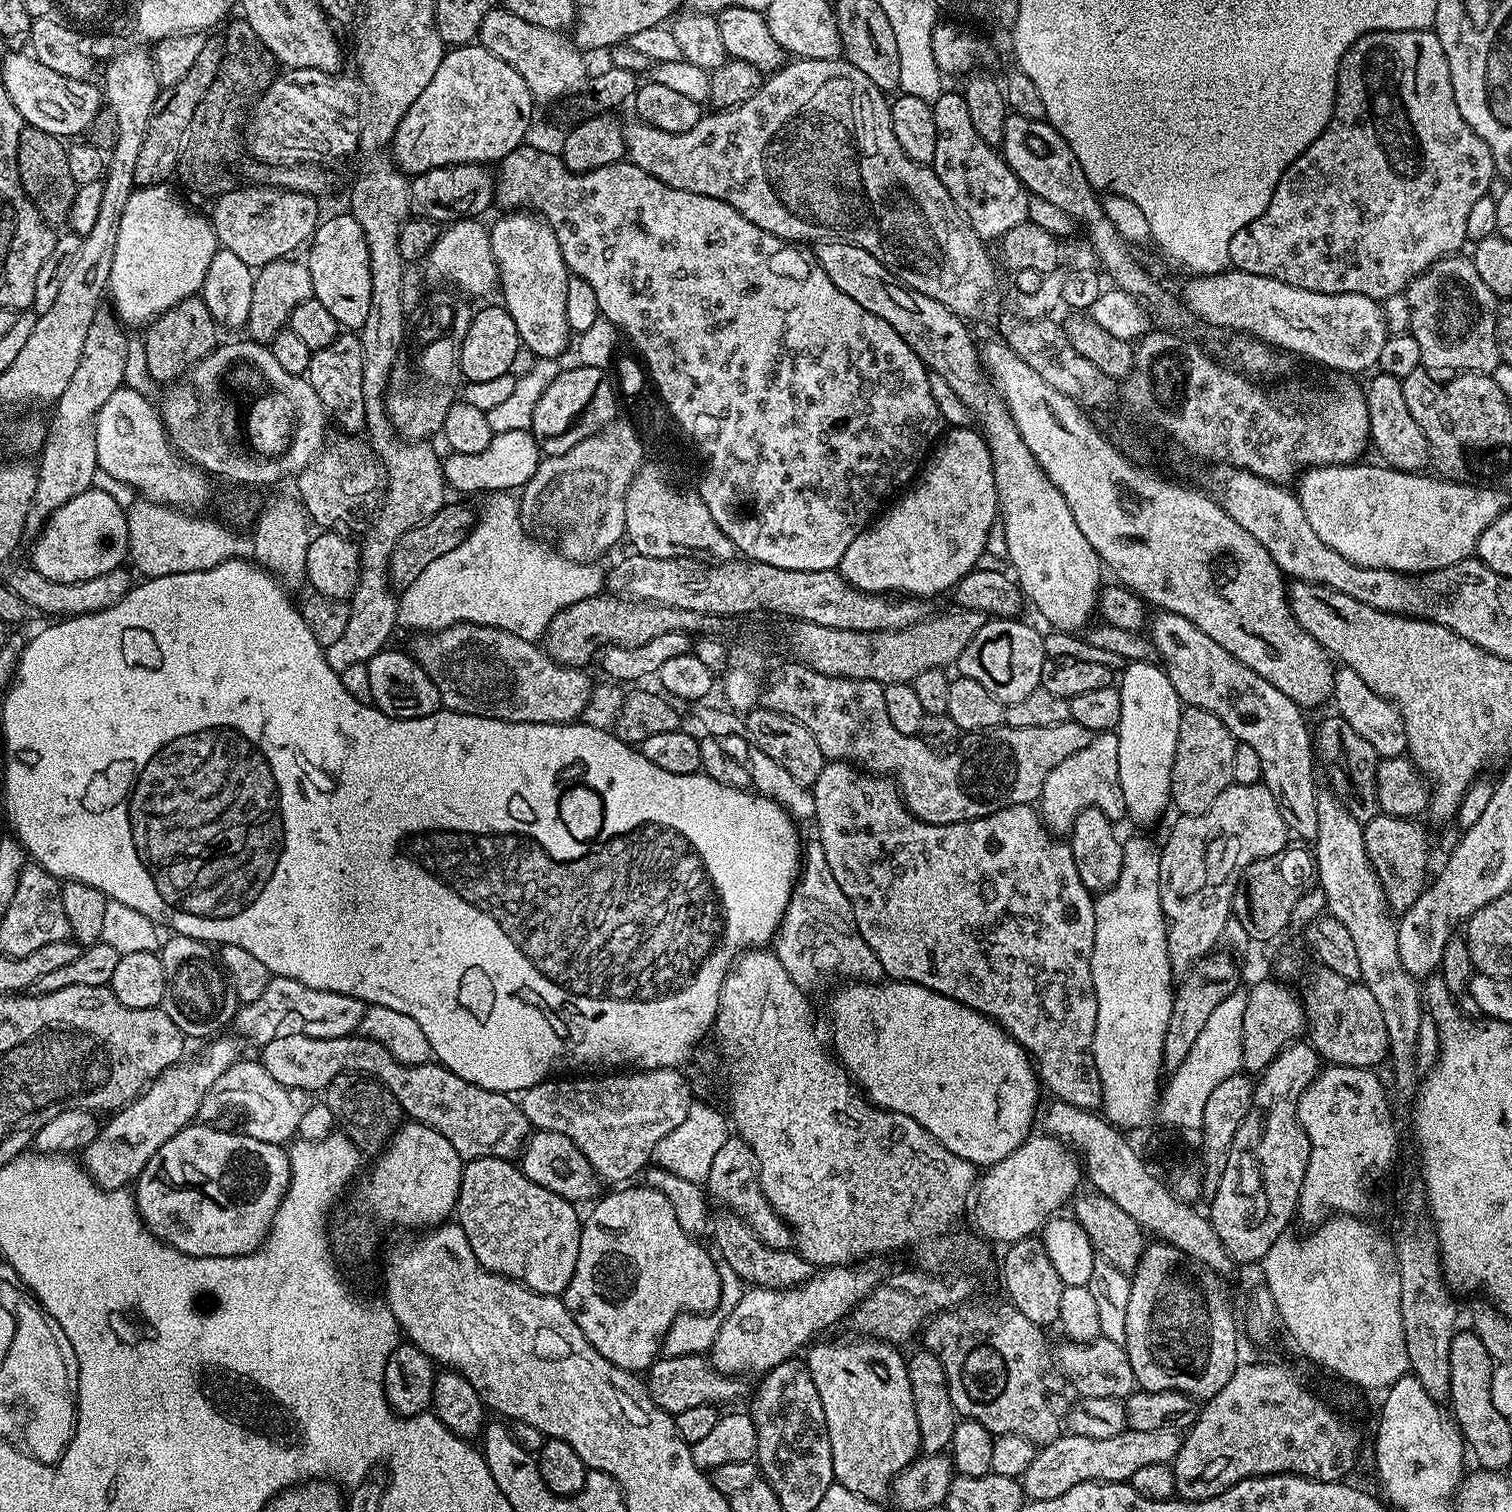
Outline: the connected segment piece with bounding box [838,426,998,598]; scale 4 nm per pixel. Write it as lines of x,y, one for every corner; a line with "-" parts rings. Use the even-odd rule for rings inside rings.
972,426
953,427
945,431
925,459
914,483
900,498
897,504
889,503
864,532
850,542
846,554
842,554
838,569
840,575
847,584
853,584
858,590
877,594
929,598
947,588
948,591
955,589
958,581
981,563
980,556
985,555
987,535
992,524
998,520
994,466
983,435

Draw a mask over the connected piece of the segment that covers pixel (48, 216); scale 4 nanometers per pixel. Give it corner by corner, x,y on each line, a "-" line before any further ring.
24,127
18,138
18,174
24,192
32,199
43,220
53,226
63,225
70,214
70,206
74,206
78,187
70,174
65,141
54,134
46,134
46,130

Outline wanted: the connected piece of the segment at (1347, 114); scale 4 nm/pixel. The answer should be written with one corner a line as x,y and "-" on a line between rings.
1394,30
1393,32
1367,32
1350,46
1342,58
1340,69
1336,72
1336,104
1332,107
1332,117
1322,130
1322,134
1298,159
1287,168
1274,186
1270,206
1262,210
1254,222
1242,226
1234,238
1230,238
1230,264
1235,271
1246,274
1269,276
1278,282
1298,286
1302,290
1314,290
1318,294
1362,294
1366,298
1383,302
1388,296
1403,293
1409,282
1420,272
1425,272
1434,261
1441,260
1461,251
1466,244
1466,218
1470,215
1470,206
1478,198
1489,195
1488,187
1492,176
1497,175
1496,163
1490,146
1470,130
1466,118
1458,114
1458,102
1454,102
1454,86
1450,82
1450,66
1446,62
1446,50
1438,42
1435,31

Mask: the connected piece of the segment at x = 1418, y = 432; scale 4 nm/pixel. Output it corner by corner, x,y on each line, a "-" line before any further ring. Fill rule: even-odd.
1382,371
1375,373
1369,384
1364,388
1364,397
1366,398
1366,406
1370,410
1370,444
1381,461
1389,468
1397,468
1399,472
1414,472
1417,474
1425,471
1424,467
1432,464
1432,451
1426,442
1426,434
1422,434
1422,426
1418,426
1418,422
1414,422
1414,414
1410,414
1410,406
1406,406
1406,397
1402,394
1402,386
1404,382
1398,378
1386,374

